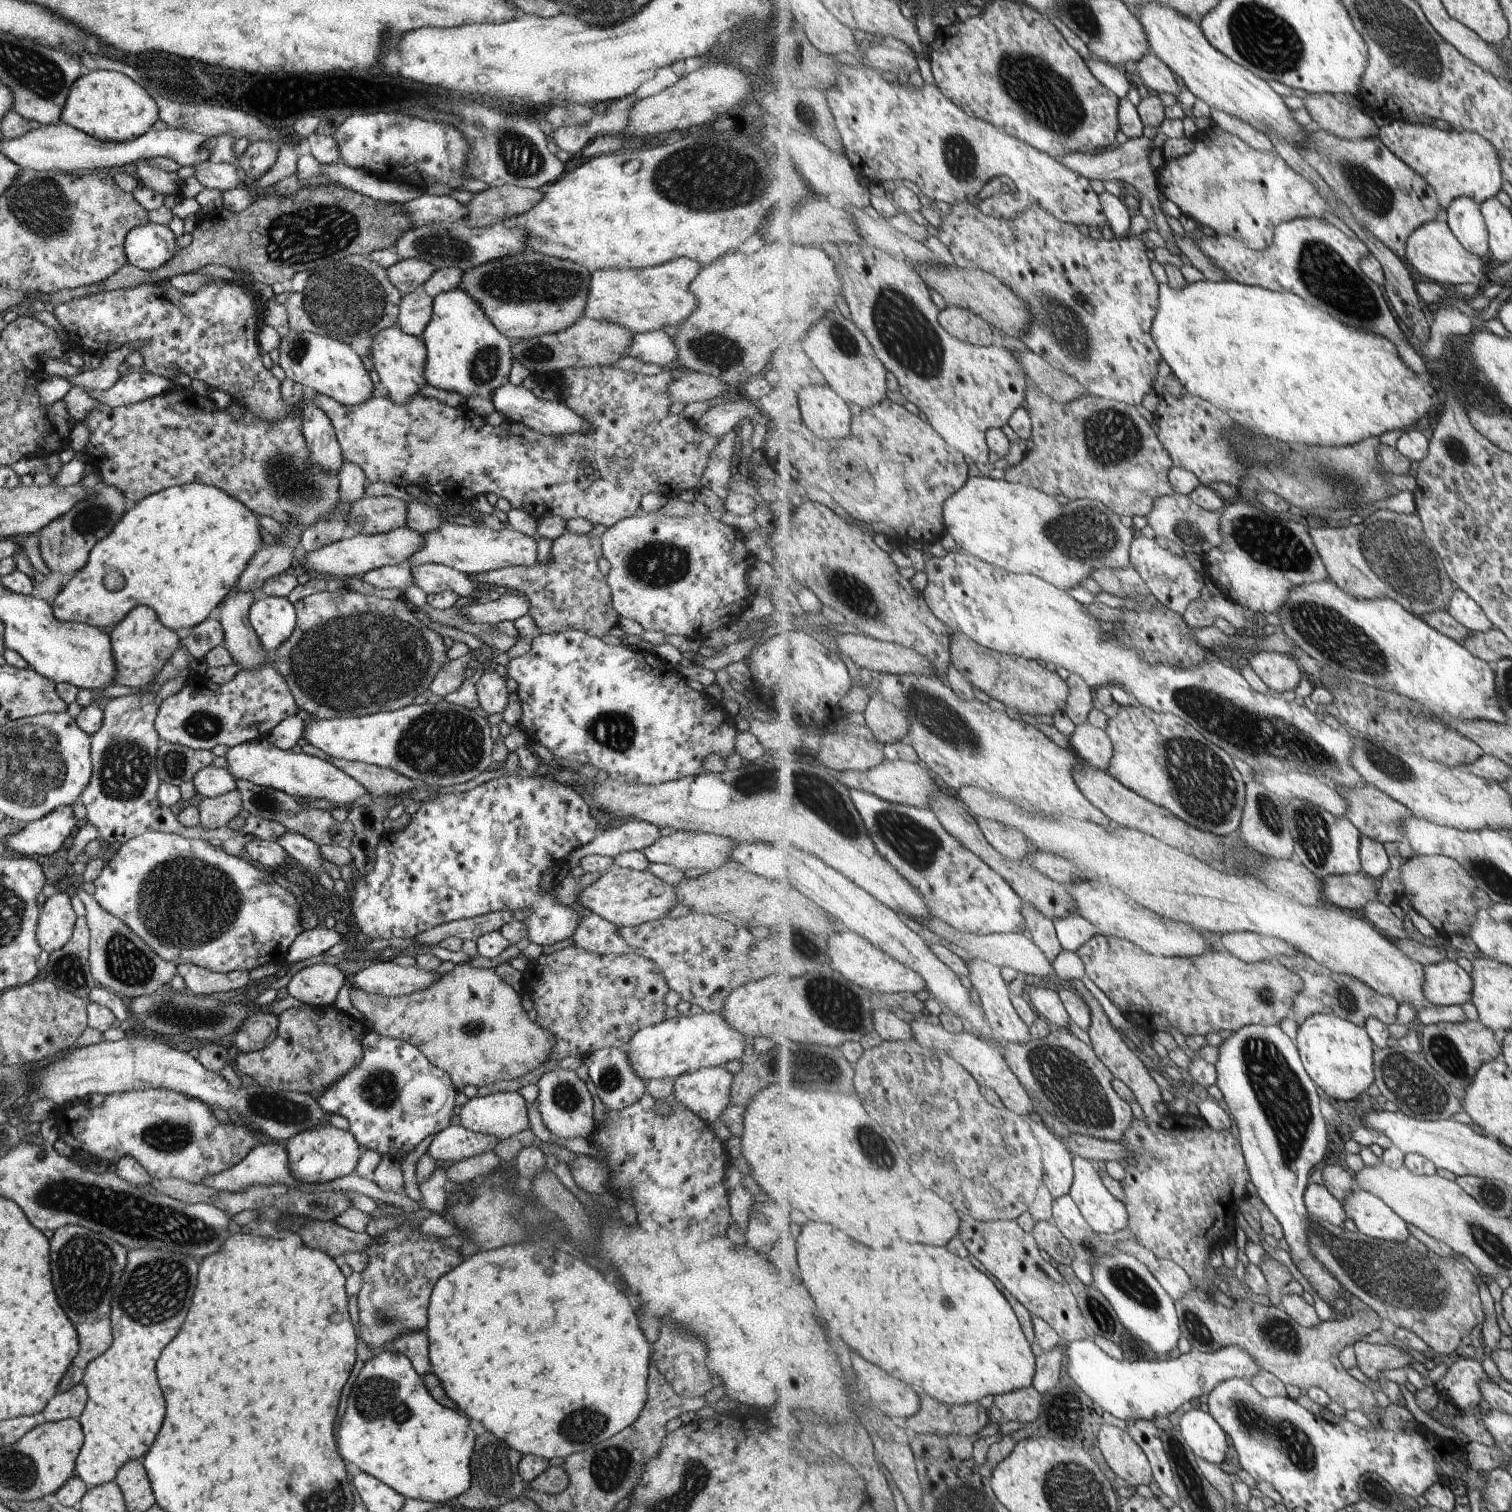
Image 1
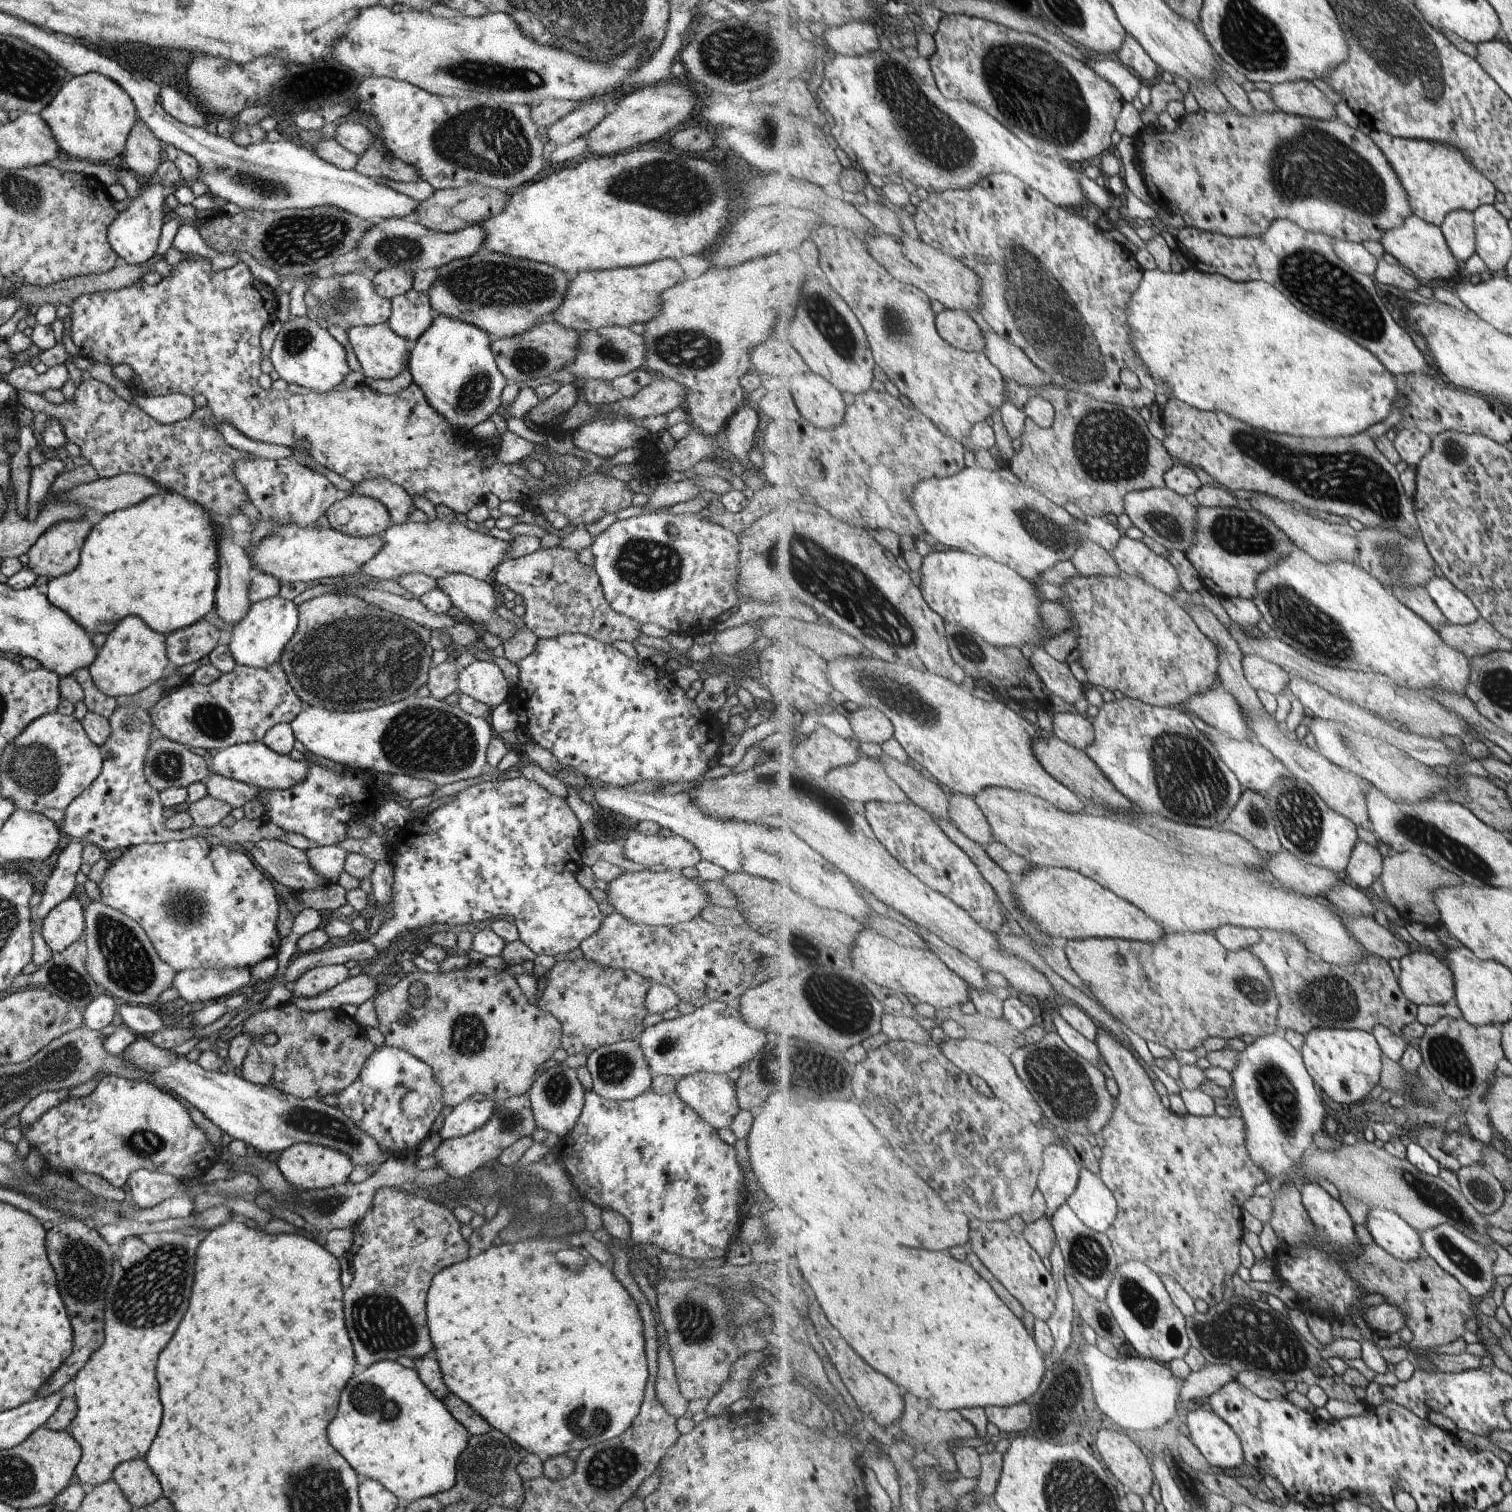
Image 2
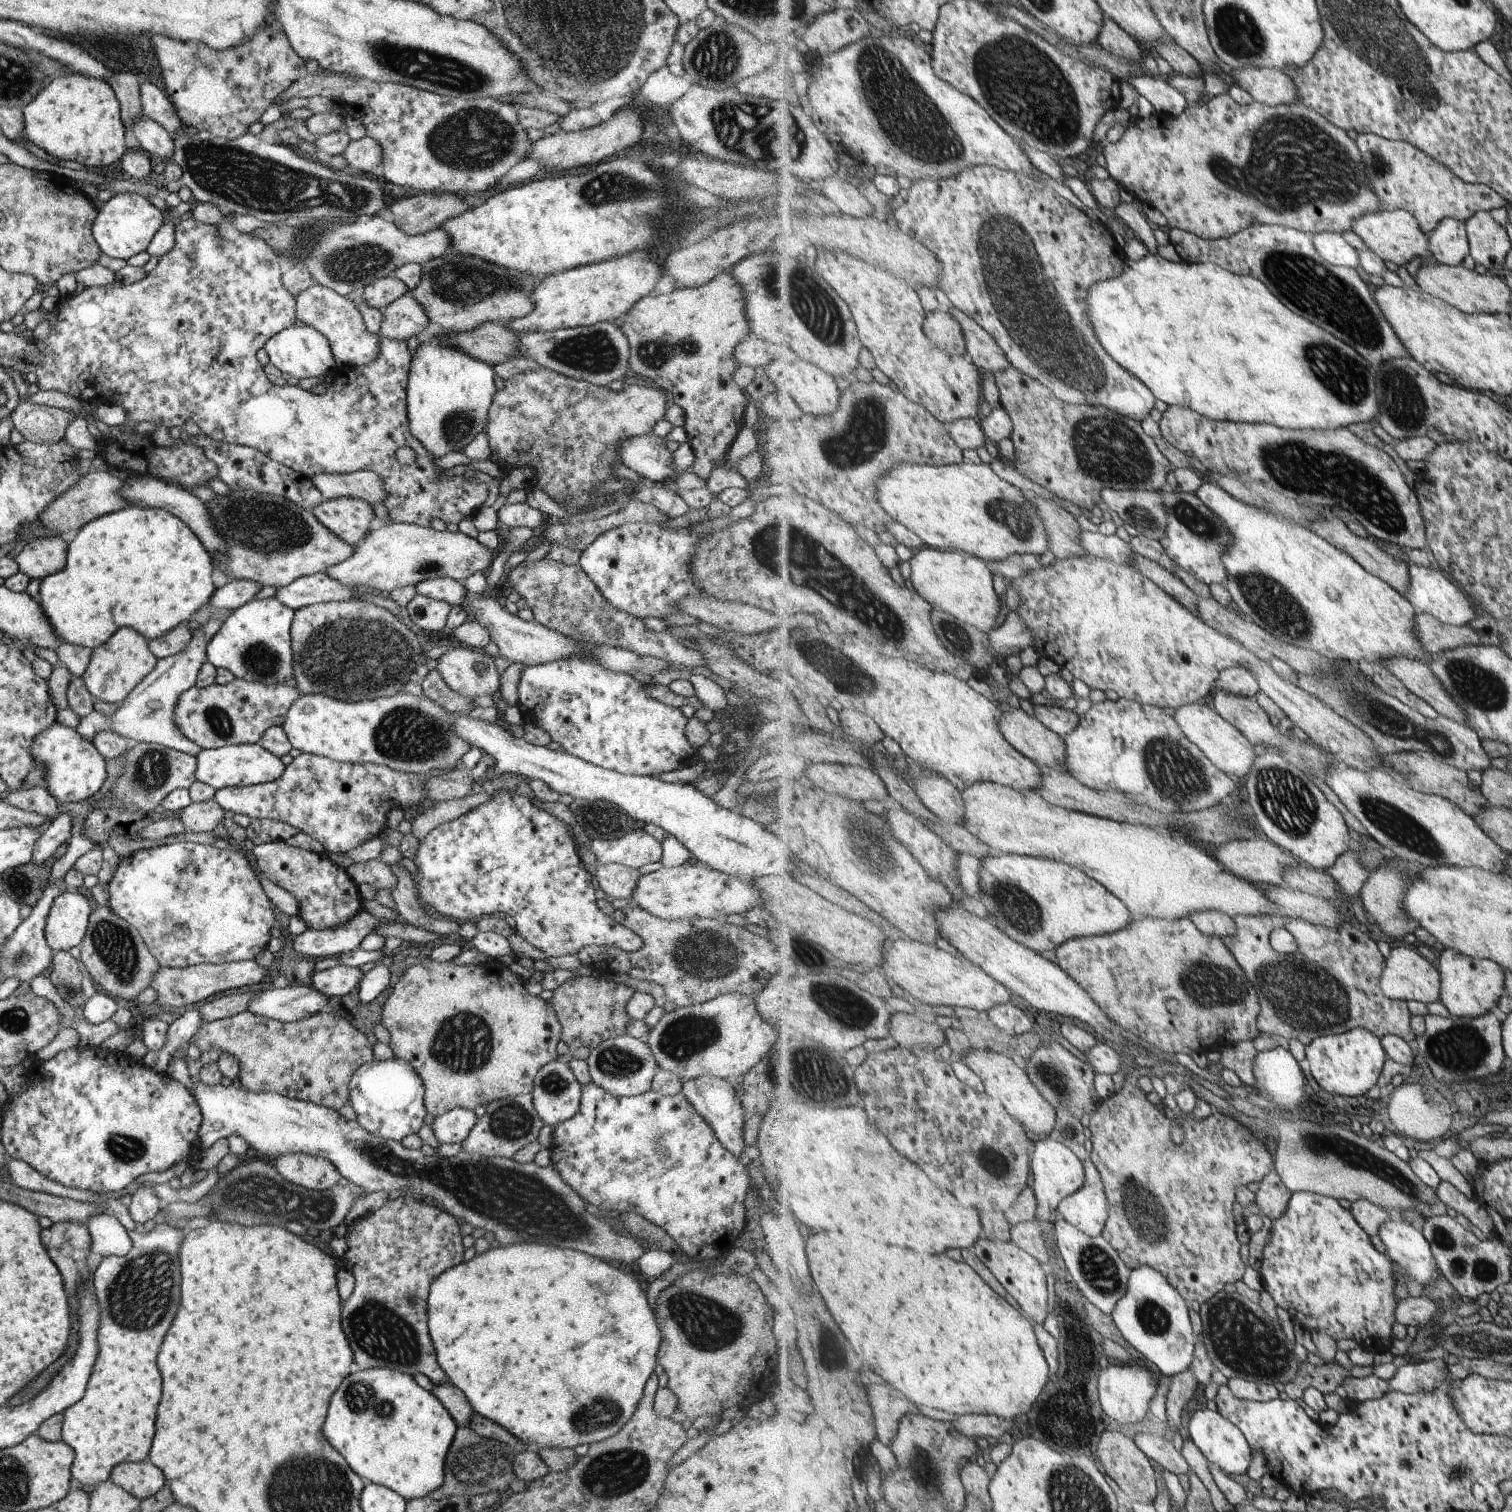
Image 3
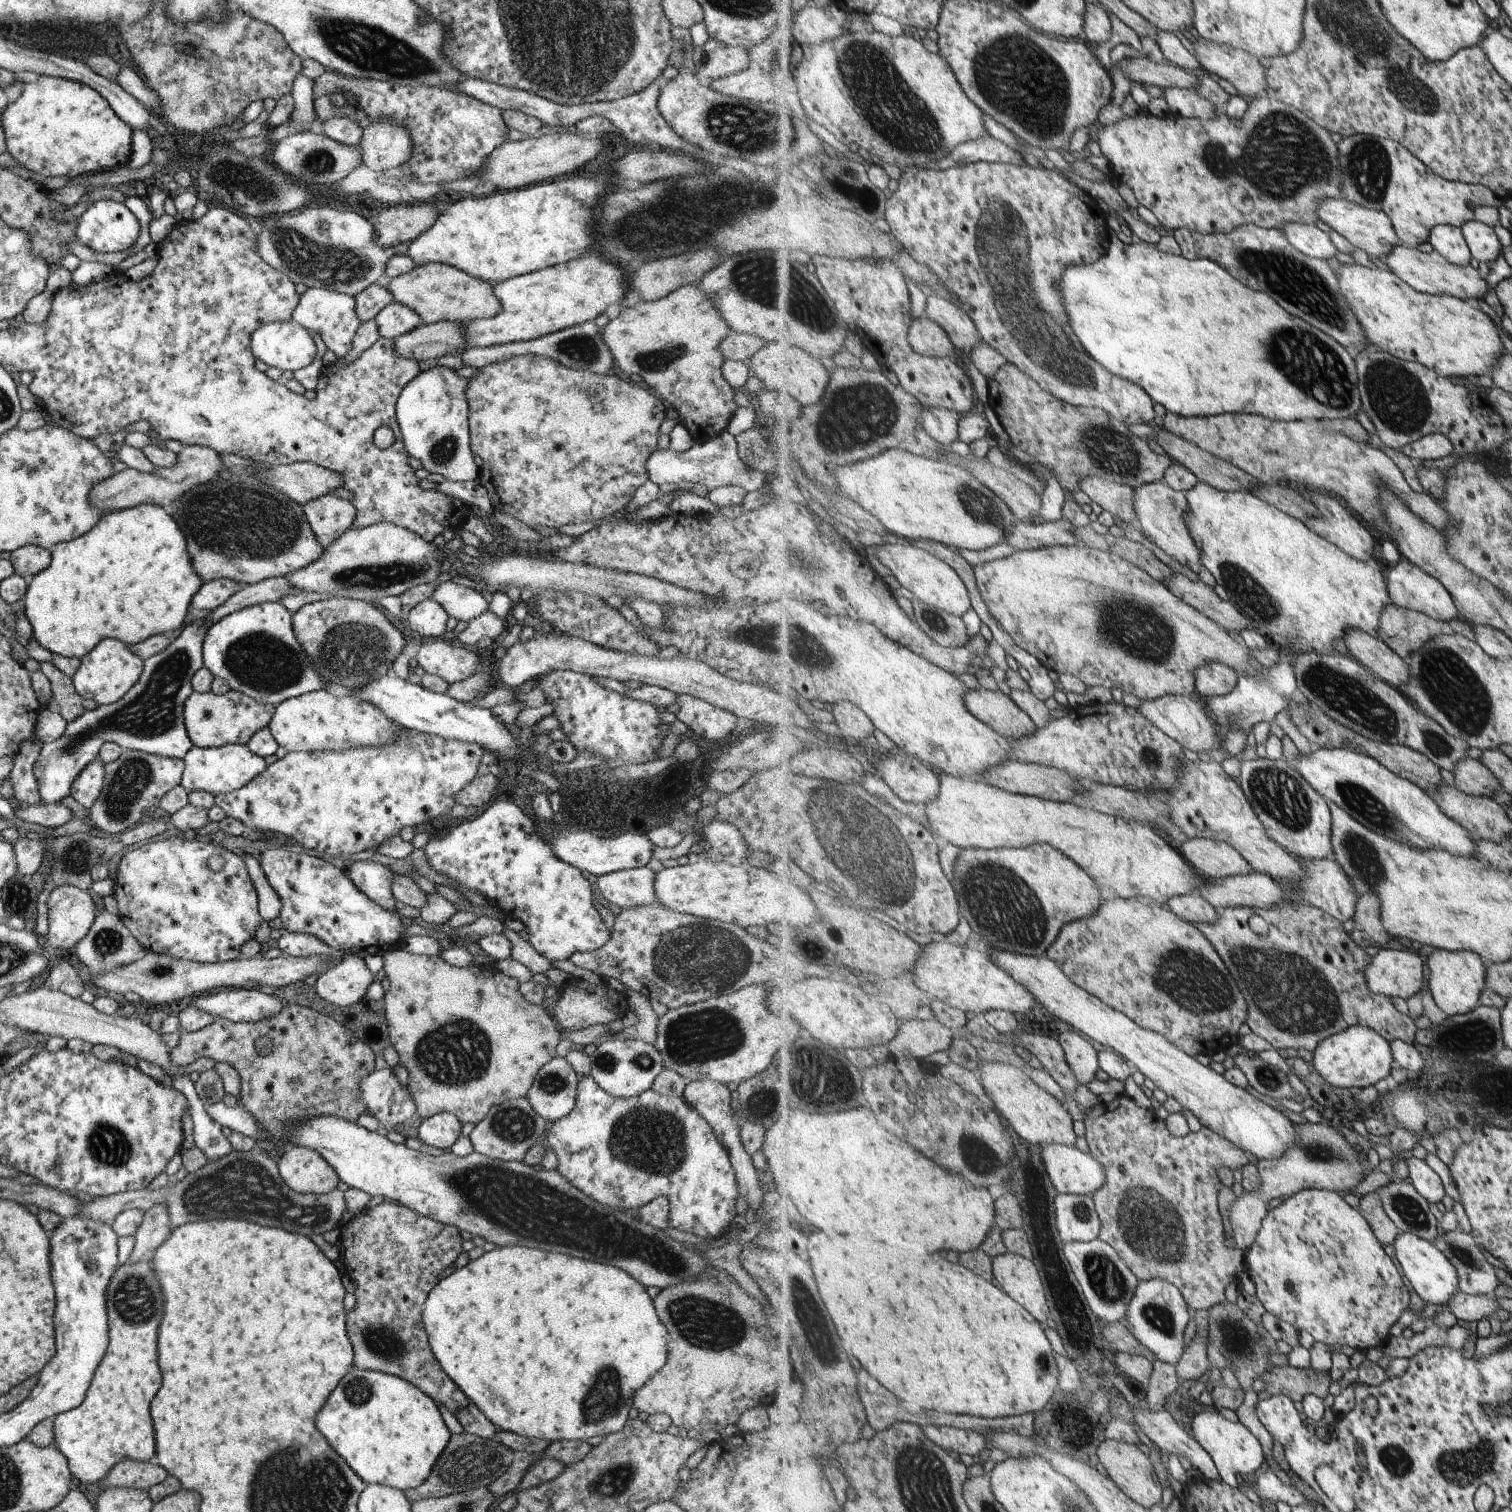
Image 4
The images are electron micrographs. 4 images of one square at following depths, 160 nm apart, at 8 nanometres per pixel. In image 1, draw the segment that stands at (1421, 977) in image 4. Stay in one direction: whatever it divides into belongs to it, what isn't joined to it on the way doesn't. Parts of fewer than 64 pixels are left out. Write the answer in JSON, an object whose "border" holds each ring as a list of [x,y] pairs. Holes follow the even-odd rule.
{"border":[[[1455,961],[1440,962],[1426,967],[1427,998],[1435,1005],[1461,1005],[1472,1002],[1474,978]]]}

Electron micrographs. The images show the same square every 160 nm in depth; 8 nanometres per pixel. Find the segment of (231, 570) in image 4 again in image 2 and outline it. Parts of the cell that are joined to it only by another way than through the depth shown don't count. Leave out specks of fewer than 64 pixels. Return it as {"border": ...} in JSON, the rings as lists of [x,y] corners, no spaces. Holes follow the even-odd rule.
{"border":[[[286,525],[274,529],[257,545],[245,548],[254,573],[261,571],[278,578],[280,582],[313,582],[328,576],[345,576],[360,572],[361,567],[373,558],[384,545],[379,535],[354,537],[336,531],[331,527],[321,530],[313,526],[299,528],[296,525]]]}

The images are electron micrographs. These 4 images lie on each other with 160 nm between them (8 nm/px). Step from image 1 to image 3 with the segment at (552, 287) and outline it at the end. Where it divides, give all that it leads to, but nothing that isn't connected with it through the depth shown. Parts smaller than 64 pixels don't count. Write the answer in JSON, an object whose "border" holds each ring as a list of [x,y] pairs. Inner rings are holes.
{"border":[[[453,249],[442,257],[431,259],[423,264],[422,273],[417,286],[409,291],[415,300],[424,308],[429,322],[439,324],[443,330],[449,333],[472,331],[483,323],[503,323],[512,321],[533,310],[534,304],[531,293],[538,285],[539,280],[529,273],[509,270],[507,267],[497,266],[481,257],[474,257],[465,253],[459,253]]]}

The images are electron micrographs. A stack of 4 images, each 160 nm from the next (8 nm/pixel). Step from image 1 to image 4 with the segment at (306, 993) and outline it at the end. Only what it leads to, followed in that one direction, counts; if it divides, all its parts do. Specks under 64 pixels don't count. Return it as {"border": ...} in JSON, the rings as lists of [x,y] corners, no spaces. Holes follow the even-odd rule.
{"border":[[[344,952],[337,964],[331,965],[327,970],[319,974],[313,987],[315,992],[329,1004],[346,1007],[358,1000],[365,998],[366,988],[374,976],[371,975],[365,963],[363,955]]]}

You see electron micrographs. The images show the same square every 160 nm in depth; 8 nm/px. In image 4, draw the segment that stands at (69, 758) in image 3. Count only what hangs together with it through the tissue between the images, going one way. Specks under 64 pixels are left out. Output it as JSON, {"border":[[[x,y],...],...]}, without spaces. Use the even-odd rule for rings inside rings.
{"border":[[[99,758],[93,759],[71,782],[69,795],[83,808],[89,808],[98,797],[104,781],[103,763]]]}

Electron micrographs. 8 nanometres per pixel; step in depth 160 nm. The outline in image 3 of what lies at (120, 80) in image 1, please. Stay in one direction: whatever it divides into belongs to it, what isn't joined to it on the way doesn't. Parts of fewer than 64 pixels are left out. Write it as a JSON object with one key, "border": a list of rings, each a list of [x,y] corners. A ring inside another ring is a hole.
{"border":[[[77,73],[50,78],[43,90],[21,110],[23,138],[53,158],[79,162],[85,168],[99,168],[113,164],[125,152],[120,106],[113,88],[103,79]]]}

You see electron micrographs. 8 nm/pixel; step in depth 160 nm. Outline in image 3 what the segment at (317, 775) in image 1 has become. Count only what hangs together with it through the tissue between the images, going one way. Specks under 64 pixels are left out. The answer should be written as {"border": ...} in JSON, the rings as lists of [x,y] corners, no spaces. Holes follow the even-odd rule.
{"border":[[[259,742],[227,745],[216,749],[201,749],[195,757],[197,781],[208,784],[215,790],[223,787],[258,785],[274,781],[281,776],[285,766],[281,760],[268,753]]]}

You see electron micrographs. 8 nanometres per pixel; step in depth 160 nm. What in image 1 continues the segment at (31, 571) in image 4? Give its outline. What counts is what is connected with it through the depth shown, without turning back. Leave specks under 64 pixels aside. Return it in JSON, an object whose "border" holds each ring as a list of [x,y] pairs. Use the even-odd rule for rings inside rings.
{"border":[[[103,482],[95,485],[94,493],[89,498],[78,500],[68,511],[57,515],[57,518],[36,531],[40,556],[45,566],[50,572],[61,574],[78,571],[87,562],[93,545],[110,533],[126,510],[129,510],[129,504],[120,488]]]}

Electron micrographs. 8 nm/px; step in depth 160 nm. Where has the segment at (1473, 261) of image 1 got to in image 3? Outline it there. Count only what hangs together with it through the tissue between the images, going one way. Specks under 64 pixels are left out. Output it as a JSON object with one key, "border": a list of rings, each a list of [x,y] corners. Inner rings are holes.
{"border":[[[1383,209],[1374,215],[1366,215],[1354,223],[1353,232],[1367,244],[1371,251],[1381,255],[1383,260],[1393,262],[1400,267],[1409,264],[1413,258],[1420,257],[1423,260],[1433,256],[1430,235],[1422,229],[1418,218],[1405,209],[1392,211]]]}

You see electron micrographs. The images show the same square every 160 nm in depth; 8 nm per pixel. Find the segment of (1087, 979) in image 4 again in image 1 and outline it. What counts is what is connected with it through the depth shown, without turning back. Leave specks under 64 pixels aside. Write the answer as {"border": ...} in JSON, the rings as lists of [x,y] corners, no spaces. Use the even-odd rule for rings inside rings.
{"border":[[[1097,934],[1079,950],[1086,966],[1088,977],[1121,1010],[1130,1022],[1151,1031],[1165,1031],[1175,1027],[1183,1036],[1231,1030],[1252,1024],[1278,1025],[1294,1010],[1296,998],[1306,988],[1306,982],[1290,968],[1280,962],[1245,962],[1229,950],[1211,951],[1200,957],[1155,956],[1134,942],[1121,937]]]}

